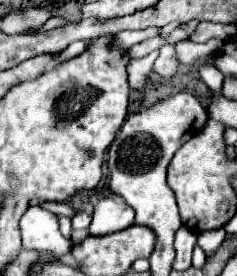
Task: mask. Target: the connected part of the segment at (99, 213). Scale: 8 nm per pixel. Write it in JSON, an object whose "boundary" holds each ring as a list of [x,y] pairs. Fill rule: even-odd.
{"boundary":[[[107,197],[101,199],[95,205],[93,211],[93,223],[89,227],[91,235],[109,235],[109,233],[117,233],[119,229],[127,229],[129,225],[133,225],[135,213],[129,205],[125,205],[125,201],[115,199],[115,197]]]}

